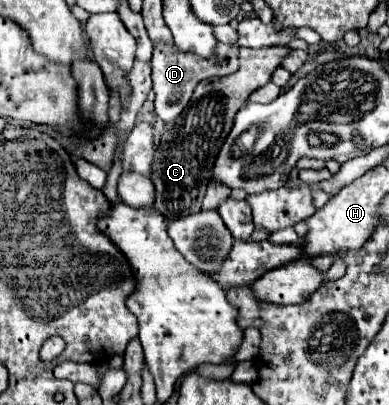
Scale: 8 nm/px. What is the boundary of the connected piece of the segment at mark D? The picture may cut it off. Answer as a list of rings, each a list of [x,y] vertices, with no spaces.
[[[158,44],[152,54],[152,90],[156,92],[156,114],[162,118],[166,124],[174,124],[174,120],[182,114],[184,106],[190,102],[192,92],[196,84],[204,78],[212,76],[226,76],[232,74],[238,68],[238,46],[228,46],[228,44],[218,44],[218,50],[210,58],[200,58],[194,54],[184,54],[178,52],[176,46],[168,44]]]

